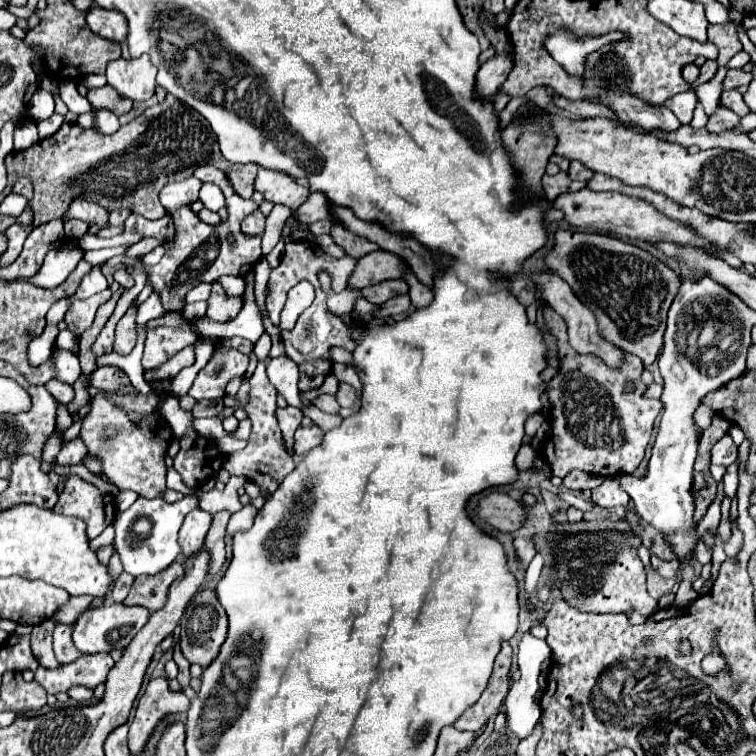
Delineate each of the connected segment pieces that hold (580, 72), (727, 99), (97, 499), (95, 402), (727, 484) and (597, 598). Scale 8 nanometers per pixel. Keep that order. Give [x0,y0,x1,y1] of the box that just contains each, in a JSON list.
[[544,30,624,78],[722,90,750,116],[53,474,116,538],[80,382,172,498],[724,462,738,498],[556,532,660,616]]

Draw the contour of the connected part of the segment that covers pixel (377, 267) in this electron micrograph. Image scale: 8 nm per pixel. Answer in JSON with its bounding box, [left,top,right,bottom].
[348,250,406,290]

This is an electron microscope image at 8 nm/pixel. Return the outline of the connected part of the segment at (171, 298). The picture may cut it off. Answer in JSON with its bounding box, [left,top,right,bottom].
[150,184,262,314]

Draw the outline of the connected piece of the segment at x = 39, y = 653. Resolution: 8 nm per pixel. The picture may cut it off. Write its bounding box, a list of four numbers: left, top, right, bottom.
[32,620,58,670]

